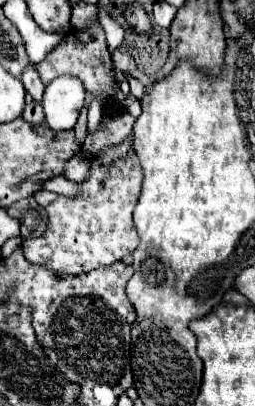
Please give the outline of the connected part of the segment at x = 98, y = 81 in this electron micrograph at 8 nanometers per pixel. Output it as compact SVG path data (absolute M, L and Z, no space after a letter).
M91 25L87 27L85 31L75 31L71 35L65 37L65 41L55 47L47 57L45 61L41 61L41 65L35 65L37 71L41 73L41 81L47 85L49 81L53 81L55 77L59 75L73 75L77 79L81 79L83 87L89 91L89 93L101 93L101 91L107 91L109 97L115 95L117 87L111 83L111 69L113 69L113 63L111 63L111 53L107 51L107 43L105 43L105 33L101 29L101 25Z

